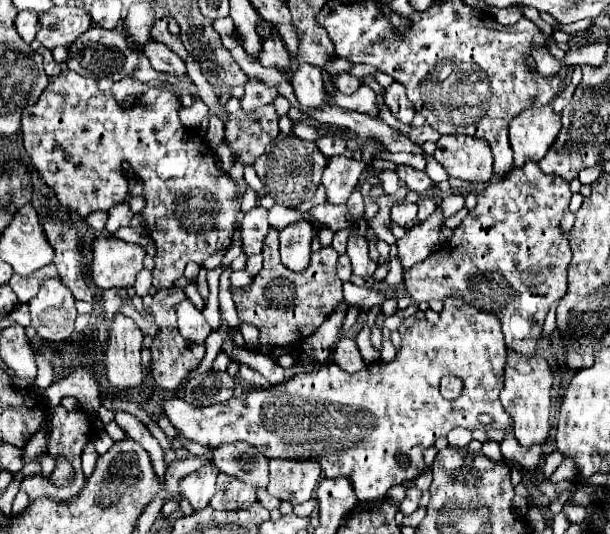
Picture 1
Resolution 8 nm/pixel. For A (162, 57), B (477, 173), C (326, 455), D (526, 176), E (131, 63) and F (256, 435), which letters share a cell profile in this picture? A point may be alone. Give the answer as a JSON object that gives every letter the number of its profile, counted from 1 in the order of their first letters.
{"A":1,"B":2,"C":3,"D":4,"E":5,"F":3}

